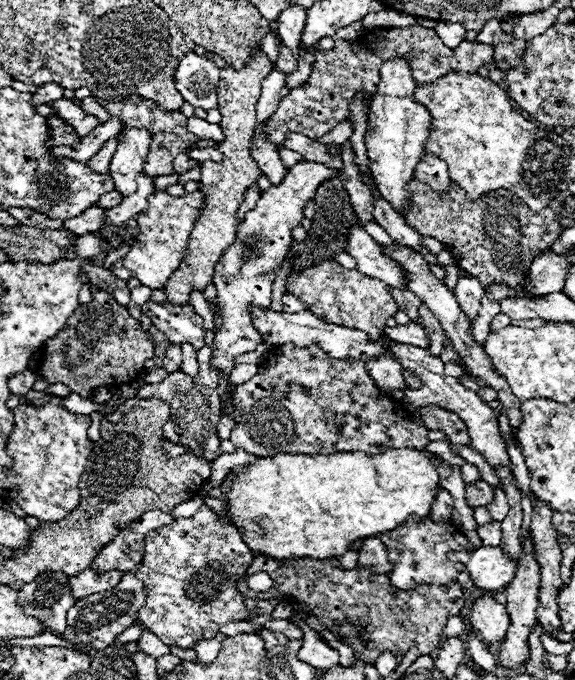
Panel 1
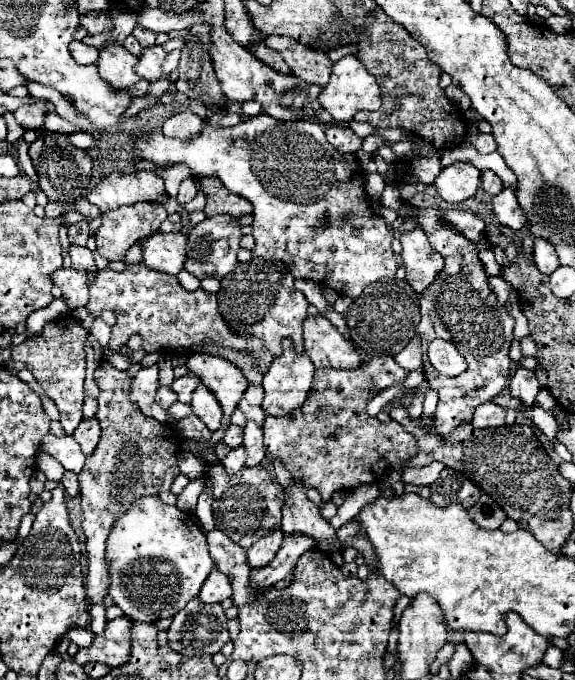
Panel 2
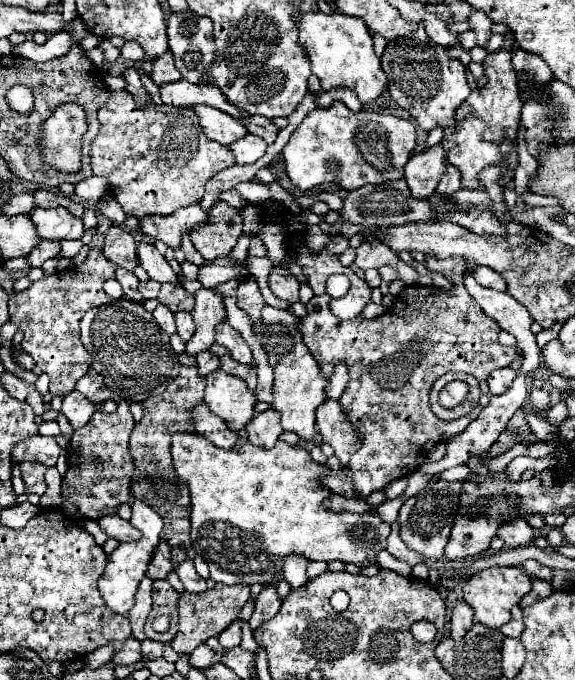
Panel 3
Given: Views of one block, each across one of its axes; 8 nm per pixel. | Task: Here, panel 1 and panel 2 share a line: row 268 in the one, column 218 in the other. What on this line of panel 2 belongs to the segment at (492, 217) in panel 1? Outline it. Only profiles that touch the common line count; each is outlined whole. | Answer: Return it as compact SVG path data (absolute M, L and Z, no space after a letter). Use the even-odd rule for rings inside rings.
M222 464L210 466L210 484L214 490L214 520L216 528L222 530L232 542L248 550L254 542L258 542L268 532L280 530L282 506L284 506L284 490L278 488L267 469L258 465L252 468L244 467L234 476L228 476Z

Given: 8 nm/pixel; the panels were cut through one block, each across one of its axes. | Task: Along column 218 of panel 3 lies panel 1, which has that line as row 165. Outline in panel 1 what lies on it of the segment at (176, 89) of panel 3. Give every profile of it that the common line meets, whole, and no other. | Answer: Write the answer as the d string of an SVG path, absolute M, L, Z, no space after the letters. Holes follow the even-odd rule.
M110 138L110 140L106 140L106 144L102 144L102 148L88 160L88 164L90 164L90 168L94 168L94 172L108 172L108 168L110 168L110 160L112 160L112 156L114 156L114 152L116 152L116 138Z

